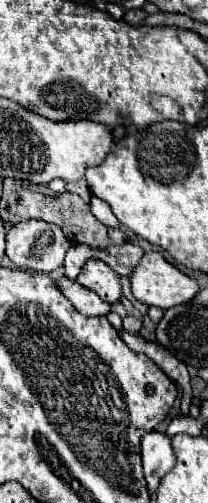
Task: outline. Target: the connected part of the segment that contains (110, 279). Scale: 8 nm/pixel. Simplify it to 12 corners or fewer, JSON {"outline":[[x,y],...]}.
{"outline":[[90,258],[78,278],[108,304],[122,298],[120,276]]}

